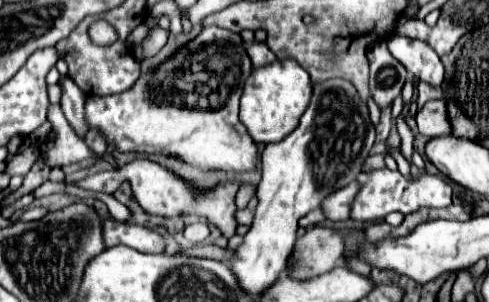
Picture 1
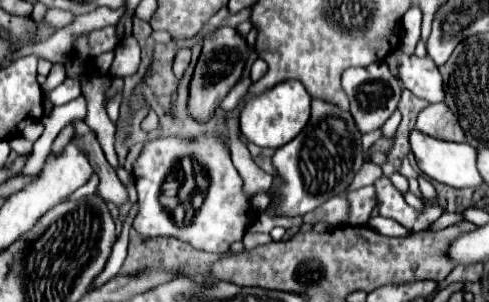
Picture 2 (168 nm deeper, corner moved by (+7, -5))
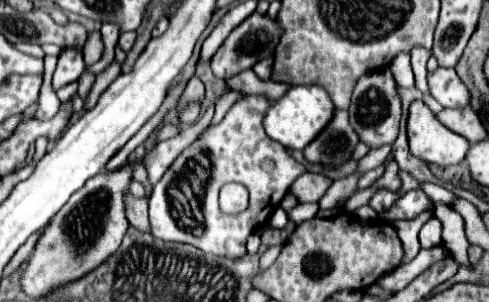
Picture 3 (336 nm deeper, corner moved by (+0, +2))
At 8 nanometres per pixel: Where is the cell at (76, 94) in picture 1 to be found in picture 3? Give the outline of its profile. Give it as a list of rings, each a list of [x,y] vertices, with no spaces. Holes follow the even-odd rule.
[[[130,191],[126,193],[126,217],[132,227],[140,231],[150,231],[148,225],[148,199],[136,199]]]

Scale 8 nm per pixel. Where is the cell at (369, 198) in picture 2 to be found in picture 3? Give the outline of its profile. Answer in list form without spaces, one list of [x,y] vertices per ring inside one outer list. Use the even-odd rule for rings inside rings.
[[[378,187],[376,189],[376,193],[372,195],[372,199],[370,199],[370,207],[374,209],[374,211],[386,211],[394,201],[398,199],[398,195],[396,193],[392,193],[392,191],[388,191],[386,187]]]

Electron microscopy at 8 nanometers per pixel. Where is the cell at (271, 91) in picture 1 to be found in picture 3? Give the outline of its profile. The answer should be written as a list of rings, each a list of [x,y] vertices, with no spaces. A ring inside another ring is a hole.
[[[296,85],[290,87],[278,101],[274,101],[264,115],[264,129],[268,137],[282,143],[288,149],[304,149],[332,119],[334,103],[328,99],[328,93],[322,87],[314,85]]]

